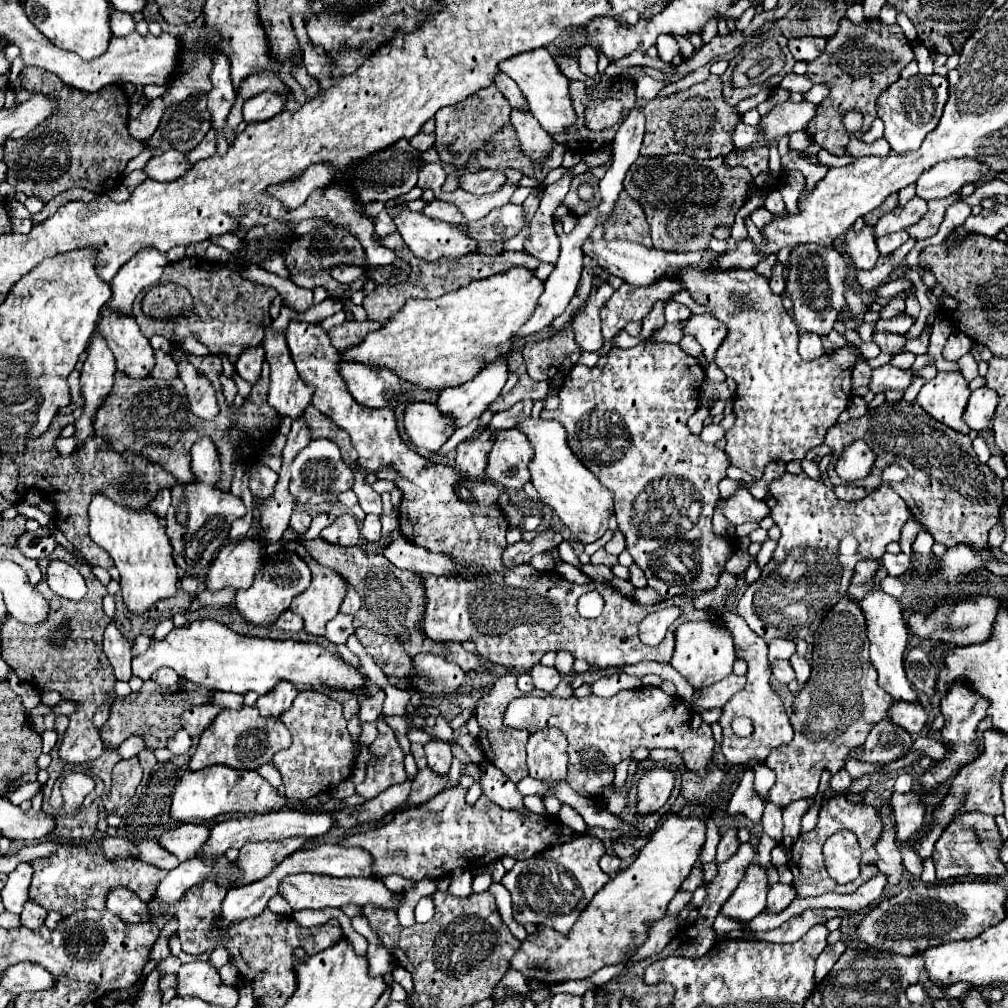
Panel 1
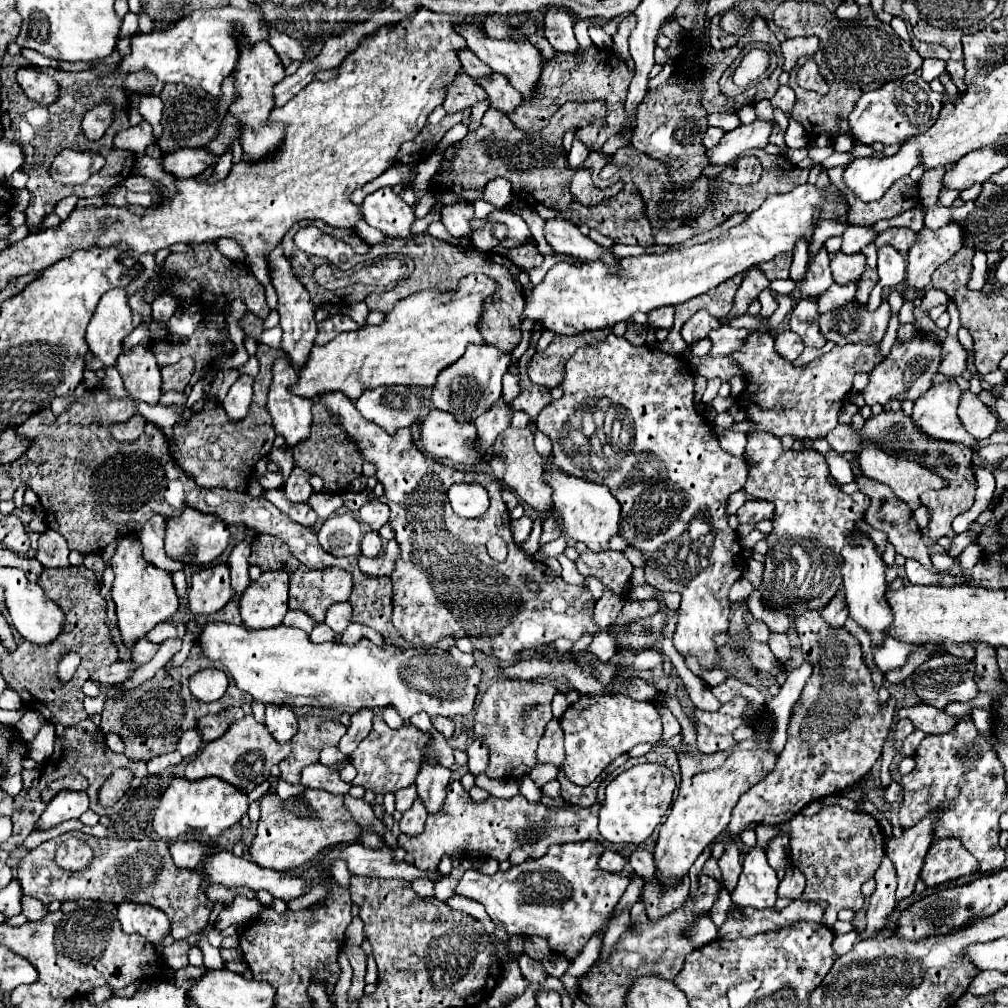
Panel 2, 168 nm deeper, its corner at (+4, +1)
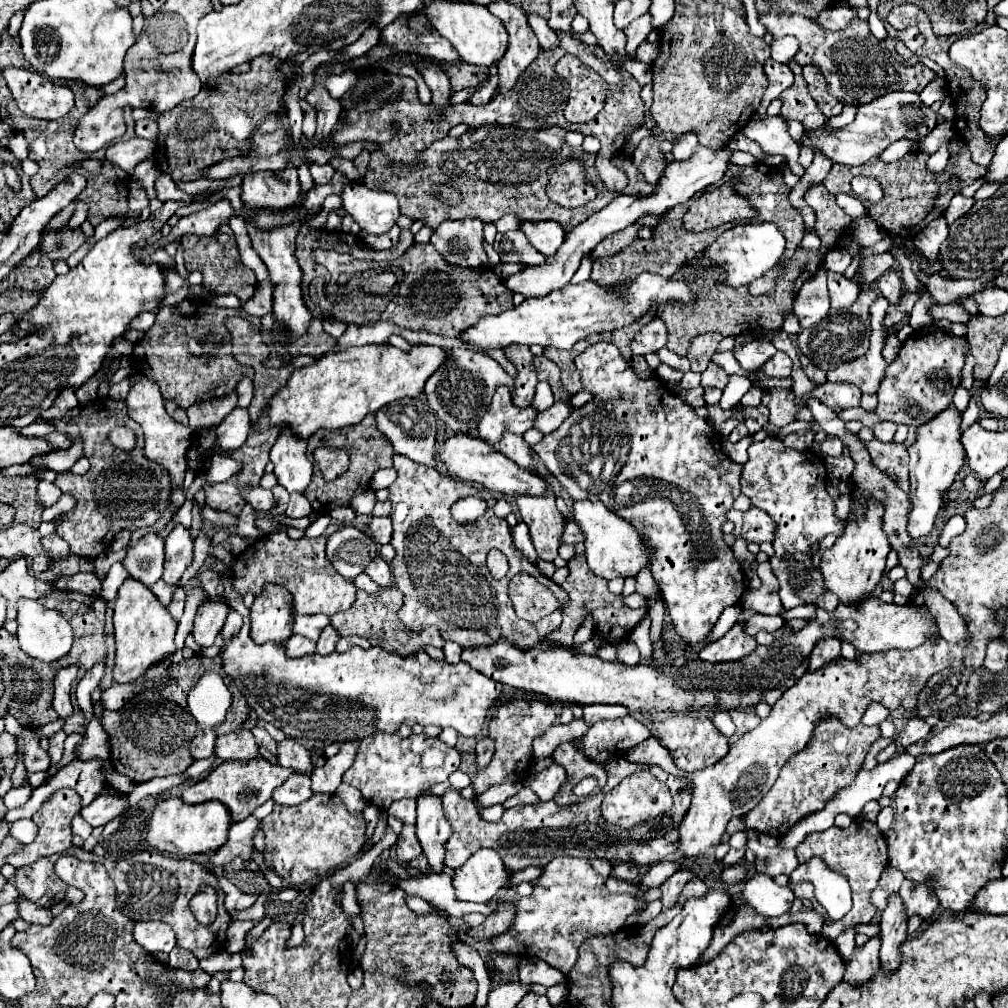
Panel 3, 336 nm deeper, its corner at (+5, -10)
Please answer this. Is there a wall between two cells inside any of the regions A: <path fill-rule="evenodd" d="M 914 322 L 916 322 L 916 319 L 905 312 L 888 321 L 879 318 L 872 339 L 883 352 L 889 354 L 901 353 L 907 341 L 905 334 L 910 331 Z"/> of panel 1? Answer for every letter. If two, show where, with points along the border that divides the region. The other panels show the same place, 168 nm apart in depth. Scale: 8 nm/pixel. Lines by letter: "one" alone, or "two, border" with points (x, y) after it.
A: two, border (875, 331), (886, 329), (904, 334)

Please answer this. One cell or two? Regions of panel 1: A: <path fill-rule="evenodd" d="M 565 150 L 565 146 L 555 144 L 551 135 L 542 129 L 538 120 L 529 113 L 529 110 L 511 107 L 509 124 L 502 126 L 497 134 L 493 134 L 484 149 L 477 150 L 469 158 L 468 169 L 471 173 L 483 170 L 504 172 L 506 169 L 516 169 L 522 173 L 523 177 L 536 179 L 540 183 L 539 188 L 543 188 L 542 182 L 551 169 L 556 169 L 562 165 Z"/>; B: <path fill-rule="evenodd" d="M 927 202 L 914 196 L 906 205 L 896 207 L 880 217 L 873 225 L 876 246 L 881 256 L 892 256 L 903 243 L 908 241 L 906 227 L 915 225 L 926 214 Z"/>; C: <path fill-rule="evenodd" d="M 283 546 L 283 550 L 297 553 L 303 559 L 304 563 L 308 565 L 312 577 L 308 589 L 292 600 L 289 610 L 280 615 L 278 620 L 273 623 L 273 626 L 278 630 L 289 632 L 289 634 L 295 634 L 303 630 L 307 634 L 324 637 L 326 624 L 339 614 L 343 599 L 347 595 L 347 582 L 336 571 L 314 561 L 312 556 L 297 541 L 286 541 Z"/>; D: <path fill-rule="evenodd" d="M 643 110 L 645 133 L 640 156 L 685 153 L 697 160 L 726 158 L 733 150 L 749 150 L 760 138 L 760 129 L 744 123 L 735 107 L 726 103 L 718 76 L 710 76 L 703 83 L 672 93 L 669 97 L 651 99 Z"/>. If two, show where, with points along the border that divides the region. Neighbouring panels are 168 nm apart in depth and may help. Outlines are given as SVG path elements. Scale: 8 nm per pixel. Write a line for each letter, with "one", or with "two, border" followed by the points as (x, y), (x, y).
A: two, border (509, 124), (513, 126), (516, 132), (522, 151), (537, 166), (549, 155), (555, 144)
B: two, border (905, 230), (902, 229), (890, 234), (884, 234), (877, 239)
C: two, border (288, 610), (297, 613), (302, 618), (303, 629)
D: two, border (740, 119), (731, 134), (731, 143), (735, 149)

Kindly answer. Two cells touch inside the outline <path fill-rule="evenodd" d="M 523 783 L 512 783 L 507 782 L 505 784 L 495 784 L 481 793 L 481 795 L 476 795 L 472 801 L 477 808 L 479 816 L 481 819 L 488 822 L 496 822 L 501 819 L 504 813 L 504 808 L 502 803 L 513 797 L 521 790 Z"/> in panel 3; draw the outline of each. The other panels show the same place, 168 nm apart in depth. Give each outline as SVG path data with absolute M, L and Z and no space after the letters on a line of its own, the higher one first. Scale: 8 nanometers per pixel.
M507 782L505 784L495 784L481 793L481 795L476 795L477 802L482 805L482 807L491 807L493 805L498 805L504 803L509 797L513 797L521 790L523 783L512 783Z
M474 798L472 801L477 808L479 816L485 821L496 822L499 821L499 819L501 819L501 817L503 816L504 808L502 804L493 805L491 807L482 807L482 805L477 802L476 798Z

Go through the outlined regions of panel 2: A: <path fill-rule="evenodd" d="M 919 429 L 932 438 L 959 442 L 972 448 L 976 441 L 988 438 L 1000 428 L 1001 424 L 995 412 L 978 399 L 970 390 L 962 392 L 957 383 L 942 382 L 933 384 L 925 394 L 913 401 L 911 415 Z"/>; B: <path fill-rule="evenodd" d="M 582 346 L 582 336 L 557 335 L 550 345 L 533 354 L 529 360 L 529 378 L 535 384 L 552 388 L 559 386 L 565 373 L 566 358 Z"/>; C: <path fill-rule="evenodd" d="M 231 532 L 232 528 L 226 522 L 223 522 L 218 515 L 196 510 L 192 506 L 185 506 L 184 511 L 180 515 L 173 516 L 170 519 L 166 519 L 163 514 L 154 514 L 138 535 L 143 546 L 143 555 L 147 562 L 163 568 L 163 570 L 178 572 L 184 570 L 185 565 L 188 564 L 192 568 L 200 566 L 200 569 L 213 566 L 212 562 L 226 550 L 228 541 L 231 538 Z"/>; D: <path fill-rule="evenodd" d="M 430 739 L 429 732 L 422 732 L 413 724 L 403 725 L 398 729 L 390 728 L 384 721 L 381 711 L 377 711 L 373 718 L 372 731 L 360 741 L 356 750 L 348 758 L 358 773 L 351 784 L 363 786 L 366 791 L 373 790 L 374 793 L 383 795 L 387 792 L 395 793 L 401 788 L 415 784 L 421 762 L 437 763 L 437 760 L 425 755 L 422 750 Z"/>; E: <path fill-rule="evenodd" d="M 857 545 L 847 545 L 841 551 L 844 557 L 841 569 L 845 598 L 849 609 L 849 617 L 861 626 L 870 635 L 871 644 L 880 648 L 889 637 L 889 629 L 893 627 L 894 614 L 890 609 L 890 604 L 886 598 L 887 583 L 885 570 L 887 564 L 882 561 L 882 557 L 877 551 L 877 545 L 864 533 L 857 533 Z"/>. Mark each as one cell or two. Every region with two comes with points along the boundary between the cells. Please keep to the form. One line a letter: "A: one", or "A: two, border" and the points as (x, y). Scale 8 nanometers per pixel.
A: two, border (963, 392), (959, 398), (956, 415), (963, 427), (974, 438)
B: one
C: two, border (167, 519), (163, 537), (164, 551), (170, 557), (185, 564)
D: one
E: one

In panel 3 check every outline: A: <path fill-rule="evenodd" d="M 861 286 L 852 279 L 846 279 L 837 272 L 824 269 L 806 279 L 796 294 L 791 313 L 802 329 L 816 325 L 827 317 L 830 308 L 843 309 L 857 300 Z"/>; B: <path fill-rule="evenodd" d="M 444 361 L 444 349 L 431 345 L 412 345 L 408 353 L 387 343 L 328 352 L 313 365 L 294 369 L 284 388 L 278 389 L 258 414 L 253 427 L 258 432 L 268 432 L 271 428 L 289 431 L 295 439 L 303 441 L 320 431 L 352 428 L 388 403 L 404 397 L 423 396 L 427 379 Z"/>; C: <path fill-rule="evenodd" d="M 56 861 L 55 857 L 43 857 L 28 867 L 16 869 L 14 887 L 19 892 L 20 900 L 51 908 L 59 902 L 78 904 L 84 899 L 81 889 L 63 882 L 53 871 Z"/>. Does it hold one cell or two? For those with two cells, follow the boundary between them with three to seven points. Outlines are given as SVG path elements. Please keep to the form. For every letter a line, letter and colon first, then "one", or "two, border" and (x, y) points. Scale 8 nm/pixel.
A: two, border (827, 271), (825, 276), (830, 307)
B: one
C: one

